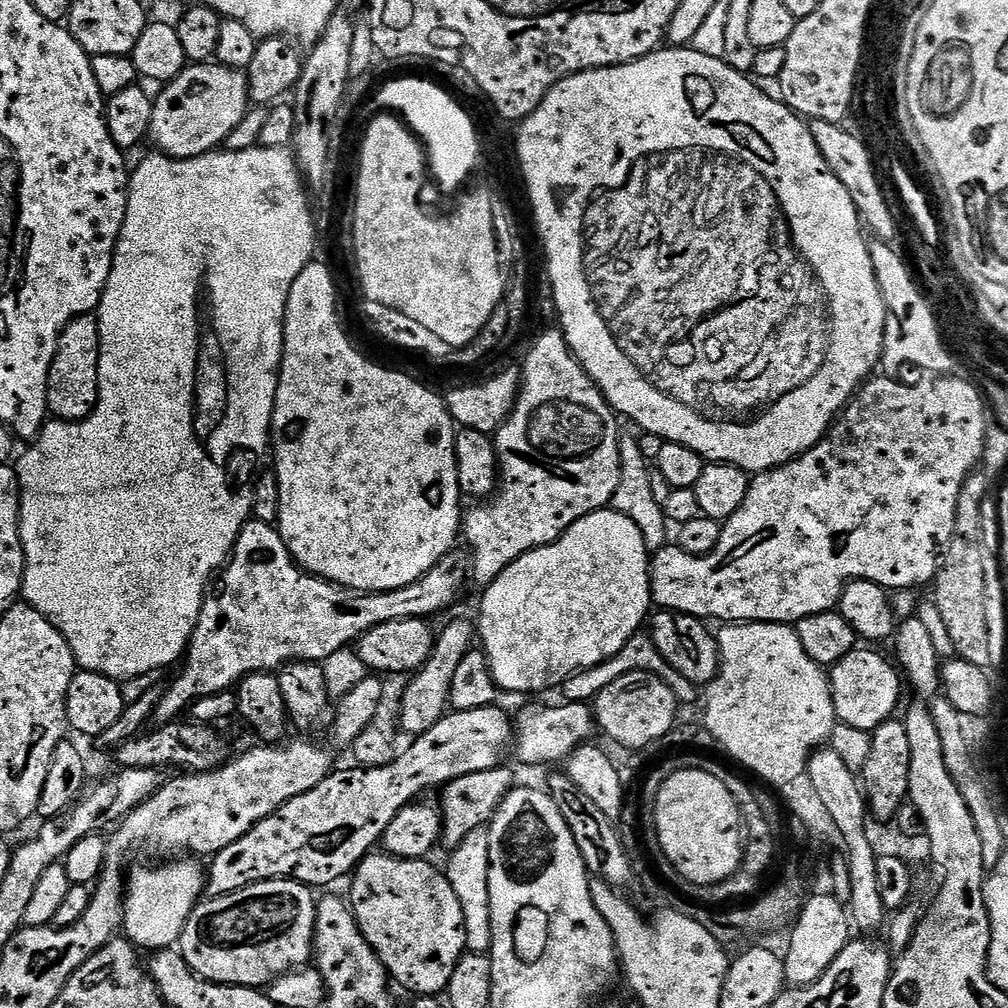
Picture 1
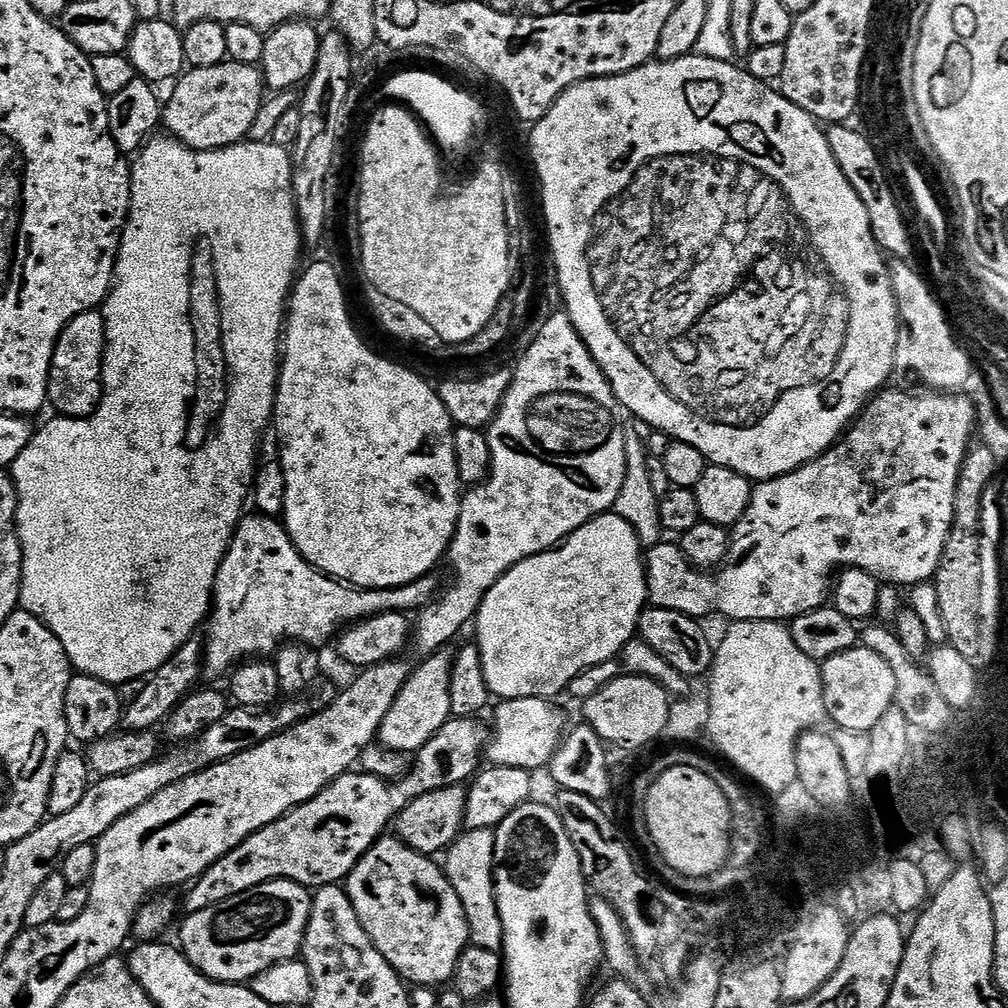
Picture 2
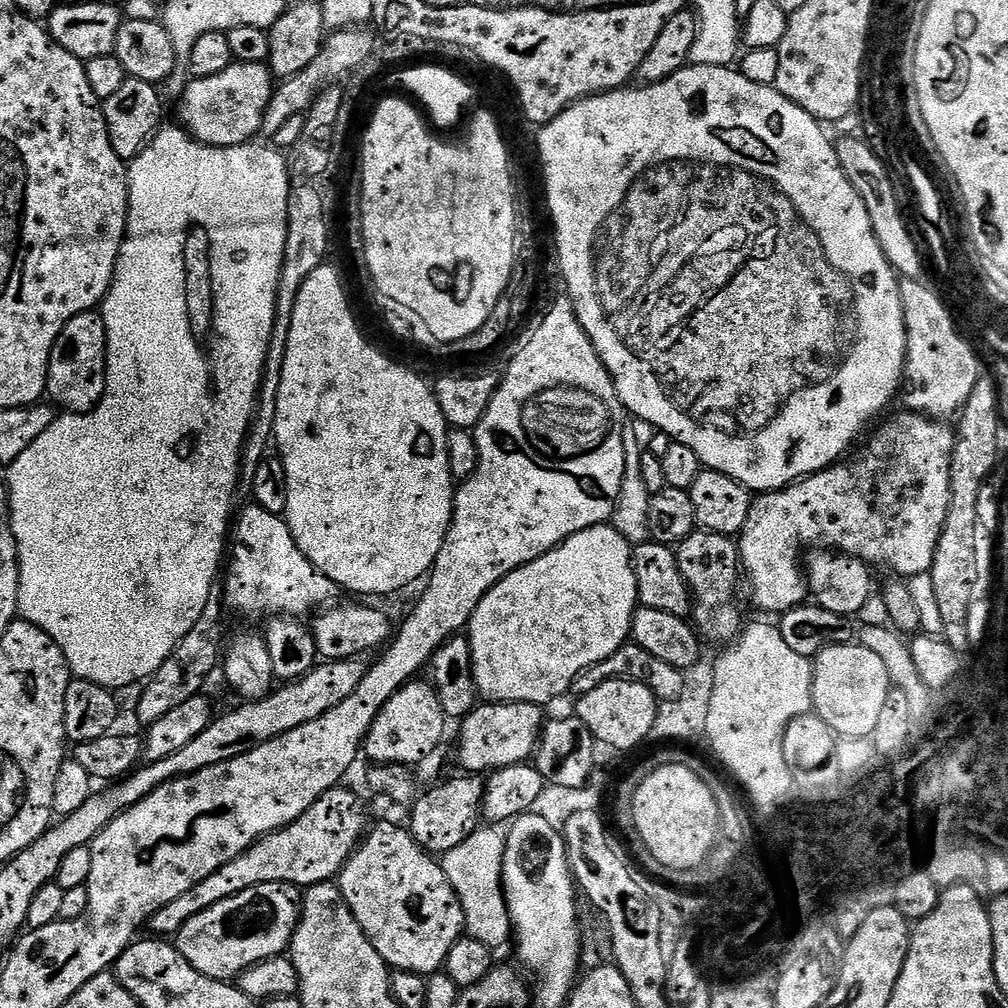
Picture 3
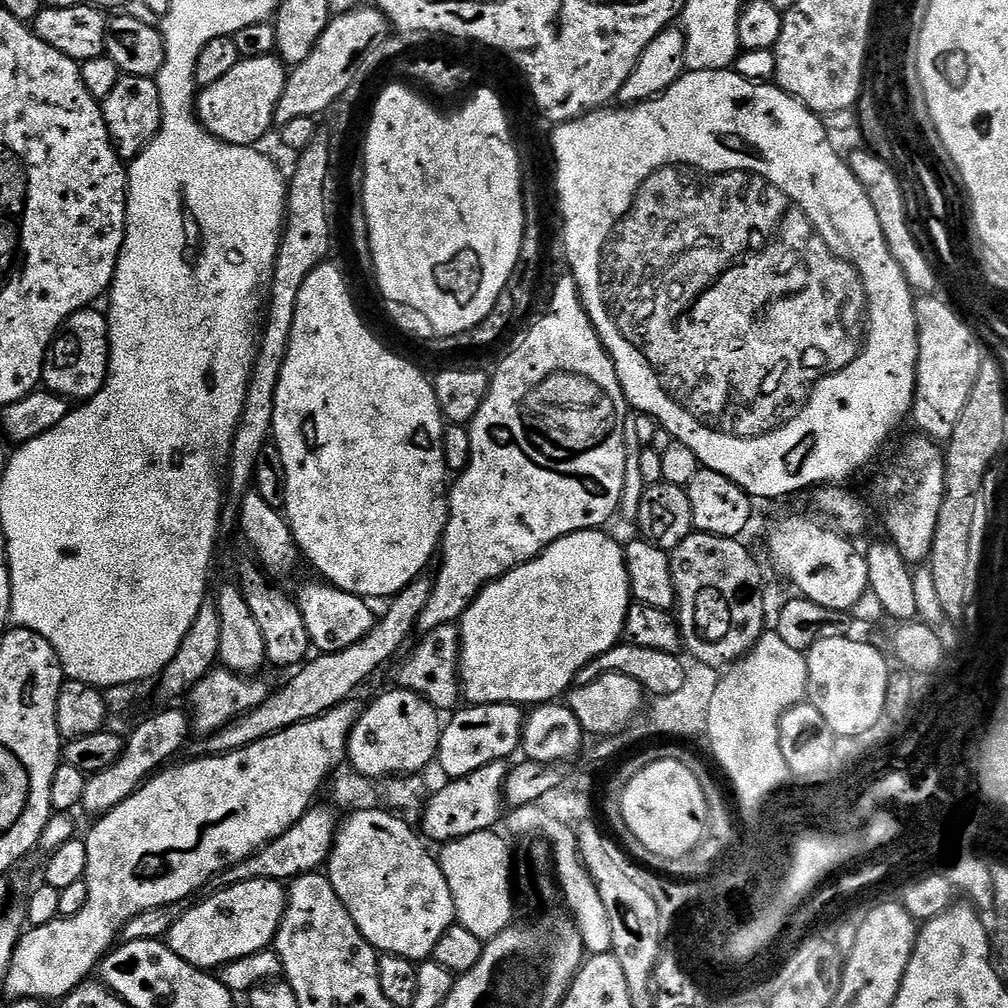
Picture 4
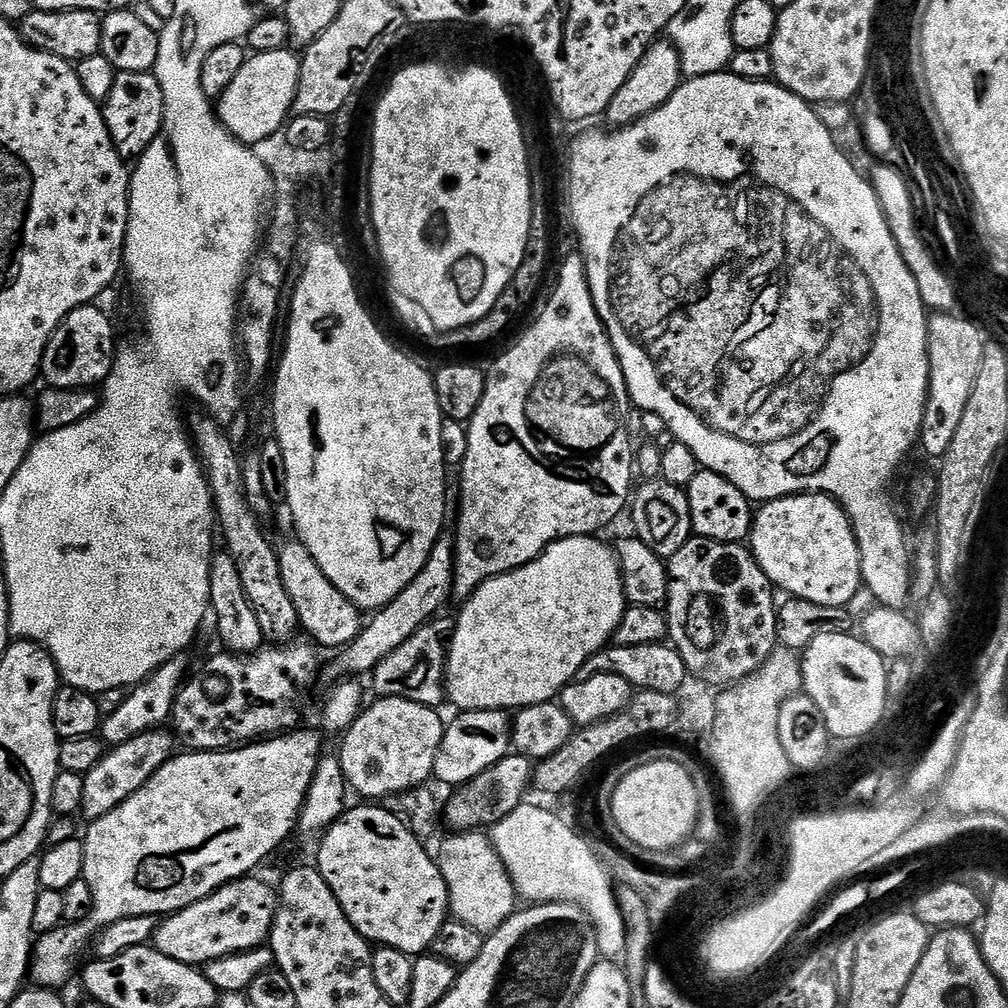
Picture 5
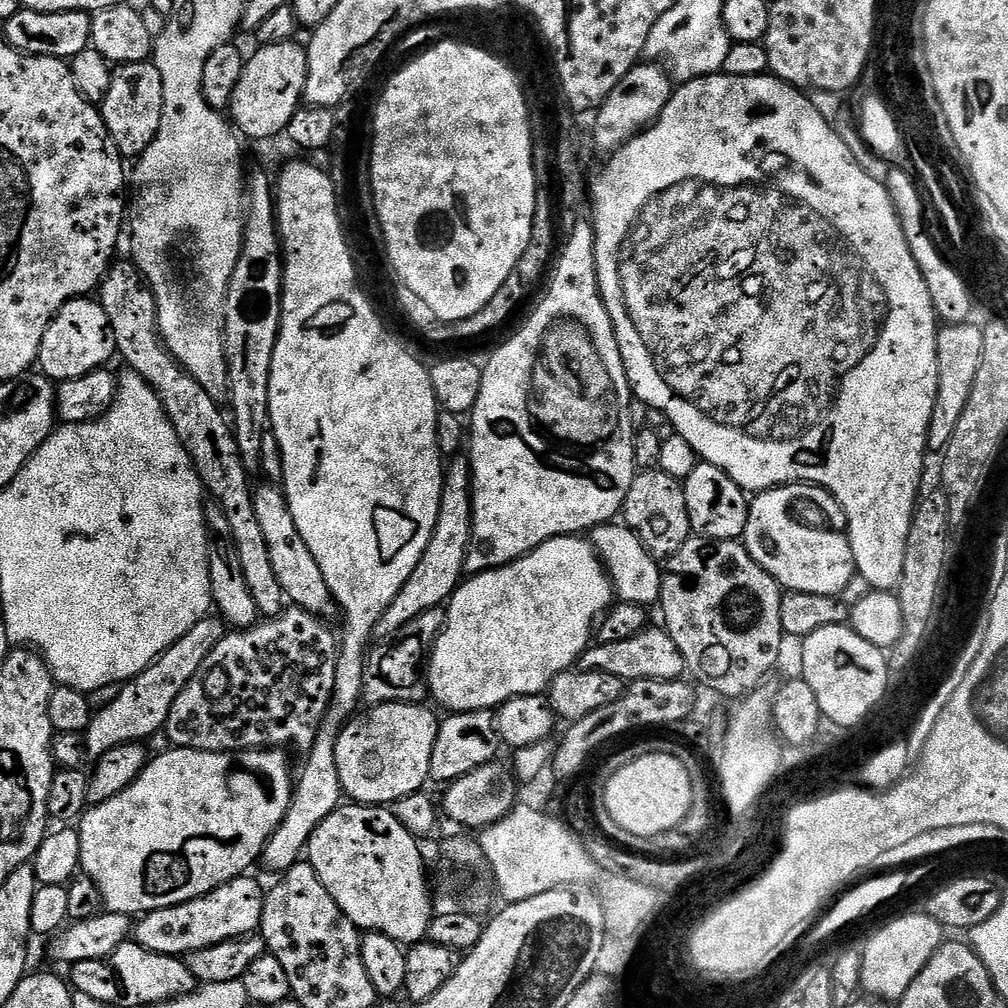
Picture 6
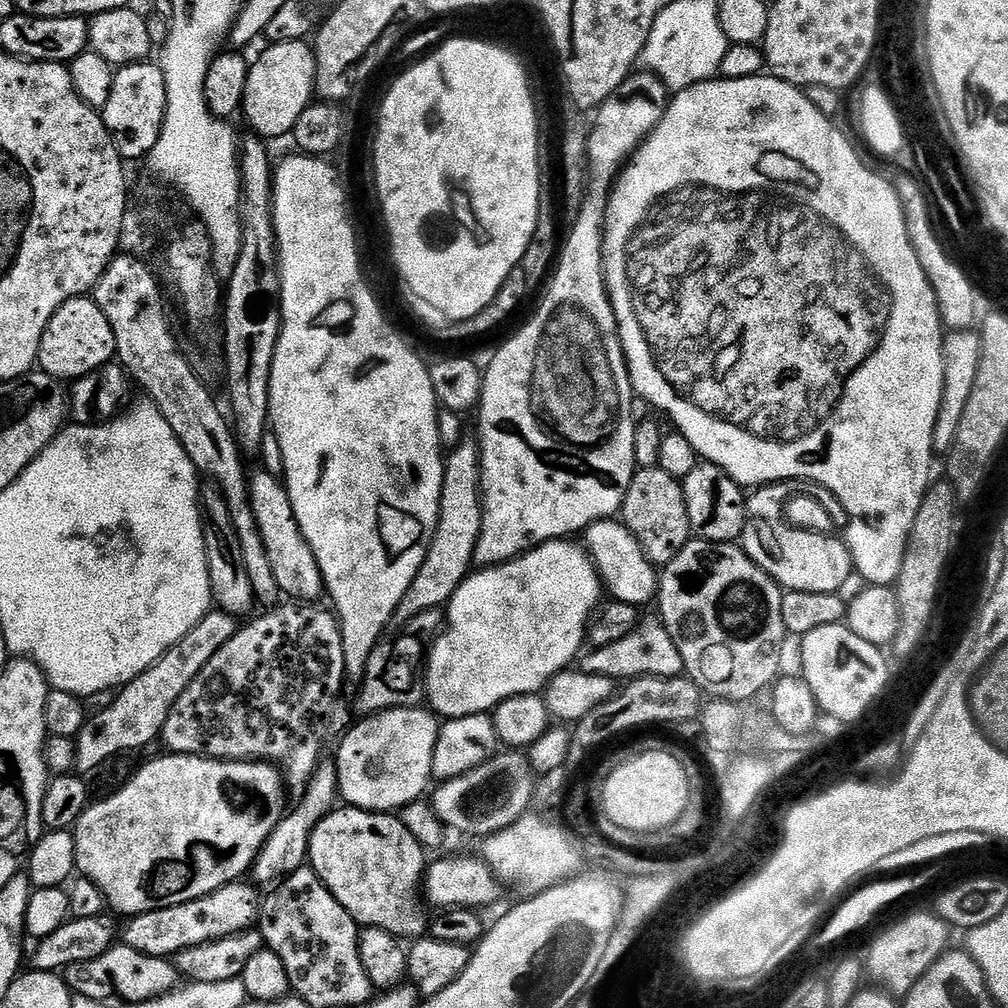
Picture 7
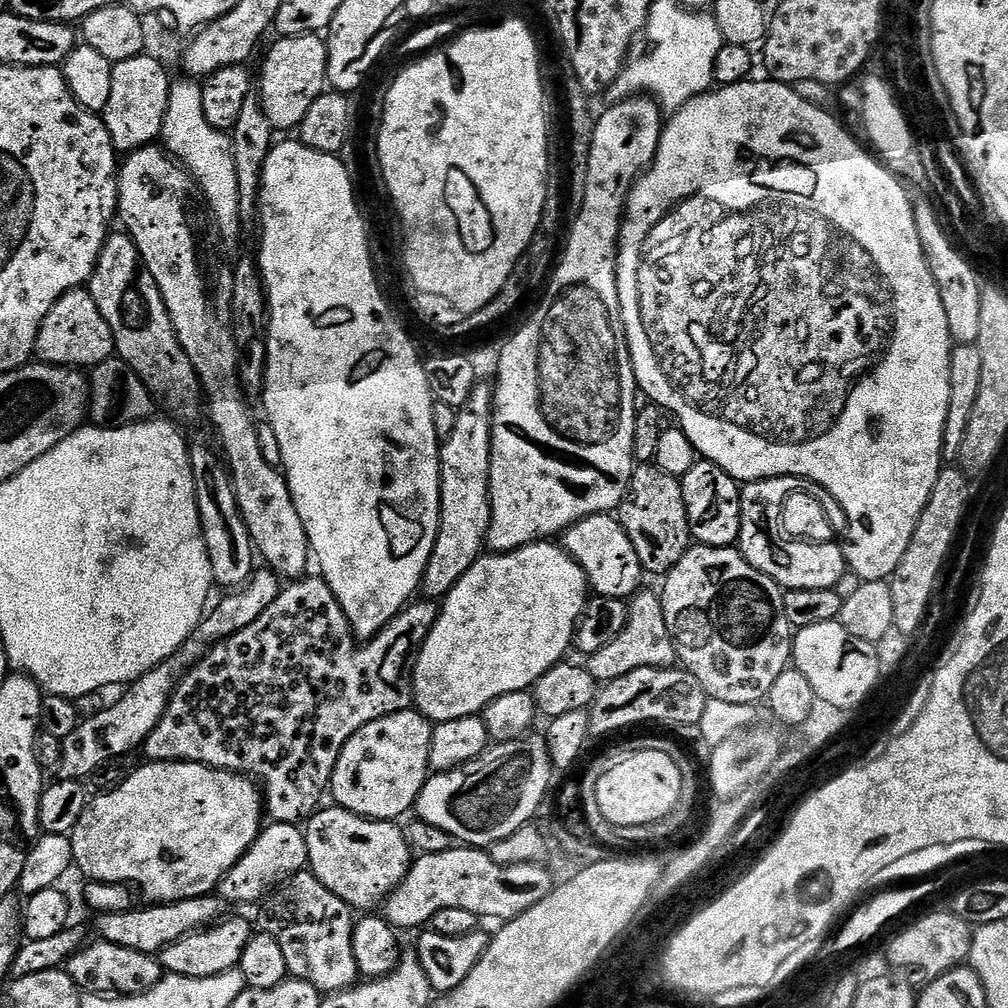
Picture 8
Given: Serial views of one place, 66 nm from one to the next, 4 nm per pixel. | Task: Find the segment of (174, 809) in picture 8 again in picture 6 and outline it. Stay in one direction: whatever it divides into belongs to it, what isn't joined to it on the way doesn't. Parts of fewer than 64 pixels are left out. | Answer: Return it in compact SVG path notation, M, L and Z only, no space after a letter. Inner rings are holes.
M175 746L167 750L161 756L153 755L128 788L104 804L89 807L79 821L80 866L83 875L91 876L96 883L107 911L139 918L190 902L245 875L252 860L263 857L268 839L276 833L292 805L294 776L288 773L283 751L247 753L247 772L227 752L199 752Z

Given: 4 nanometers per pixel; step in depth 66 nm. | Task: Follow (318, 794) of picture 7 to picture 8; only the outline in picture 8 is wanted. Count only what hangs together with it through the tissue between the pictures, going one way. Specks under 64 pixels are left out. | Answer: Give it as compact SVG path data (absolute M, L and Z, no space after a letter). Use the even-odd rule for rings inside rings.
M269 823L261 831L260 837L248 847L247 854L224 875L218 892L225 901L233 900L236 904L252 904L255 900L260 902L284 881L307 868L307 835L295 824Z

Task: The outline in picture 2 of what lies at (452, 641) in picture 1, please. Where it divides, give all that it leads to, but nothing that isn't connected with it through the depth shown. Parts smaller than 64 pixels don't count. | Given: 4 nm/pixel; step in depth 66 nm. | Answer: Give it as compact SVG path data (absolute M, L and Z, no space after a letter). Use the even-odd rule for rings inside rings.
M441 650L432 656L423 657L412 669L410 678L394 698L394 706L382 718L378 733L381 745L390 751L415 754L420 751L448 720L453 719L450 706L450 674L454 656L451 651Z

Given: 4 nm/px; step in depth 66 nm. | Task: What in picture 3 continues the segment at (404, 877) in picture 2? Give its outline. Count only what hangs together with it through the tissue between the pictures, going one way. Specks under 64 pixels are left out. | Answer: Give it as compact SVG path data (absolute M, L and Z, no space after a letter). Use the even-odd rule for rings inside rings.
M380 824L372 833L371 832L372 829L363 837L363 839L361 839L360 843L356 845L356 851L353 852L350 859L344 863L344 868L341 870L338 877L340 893L343 894L344 900L350 906L350 910L354 914L358 926L362 926L366 938L374 946L374 950L378 950L378 954L384 959L384 963L388 965L389 969L402 972L417 972L419 976L425 978L439 973L441 969L444 968L444 963L450 954L450 950L454 947L456 941L461 939L462 933L465 931L462 906L458 902L458 898L454 894L454 890L446 878L443 863L441 863L439 859L433 858L429 853L425 852L422 845L413 838L411 831L409 831L407 827L399 828L396 824Z

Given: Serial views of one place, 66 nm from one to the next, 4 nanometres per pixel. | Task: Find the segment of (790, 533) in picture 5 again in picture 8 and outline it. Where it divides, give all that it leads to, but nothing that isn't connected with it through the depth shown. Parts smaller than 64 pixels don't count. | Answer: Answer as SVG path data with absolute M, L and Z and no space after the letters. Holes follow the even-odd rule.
M773 476L771 480L753 480L741 487L738 551L755 568L774 578L785 590L836 588L844 572L846 573L843 547L807 549L804 544L795 544L789 549L784 536L780 536L780 528L776 528L776 516L780 516L780 496L784 496L785 491L792 491L800 486L798 476Z

